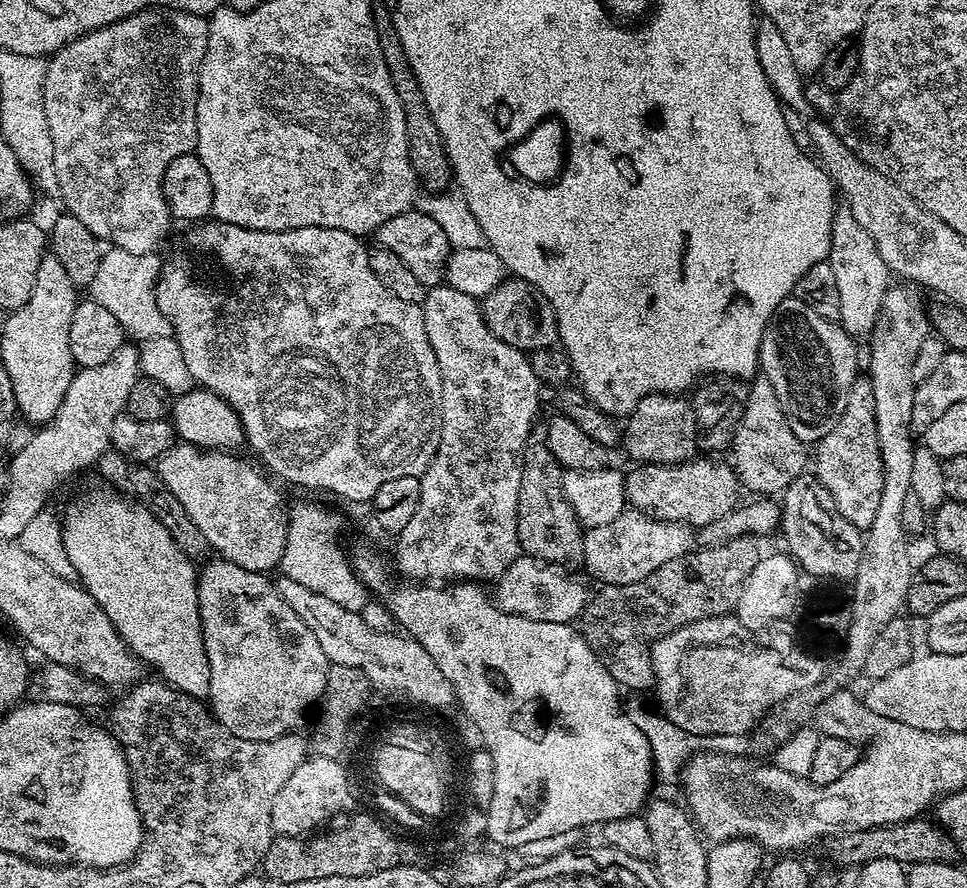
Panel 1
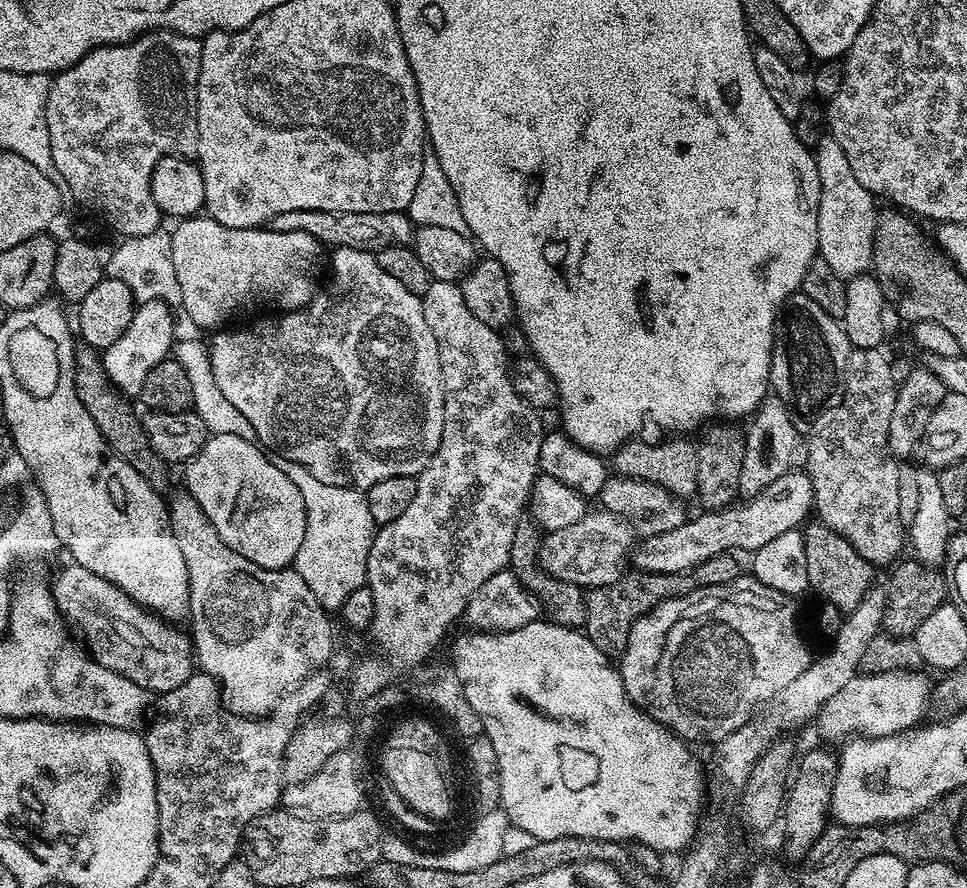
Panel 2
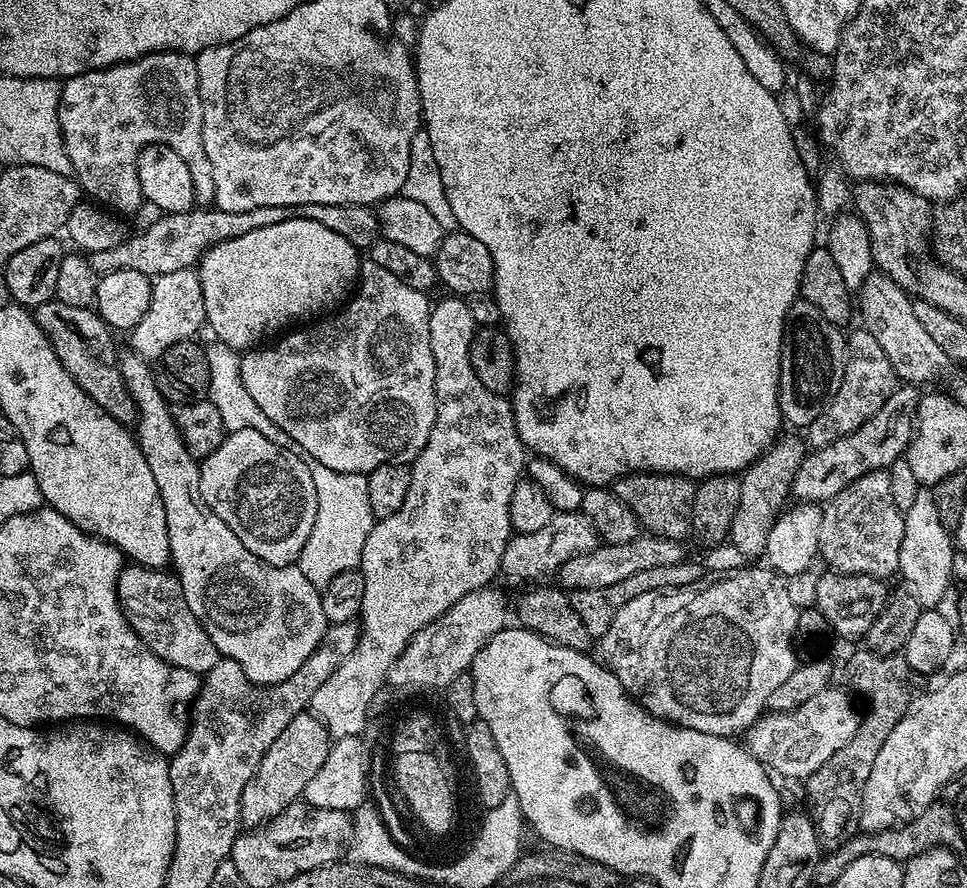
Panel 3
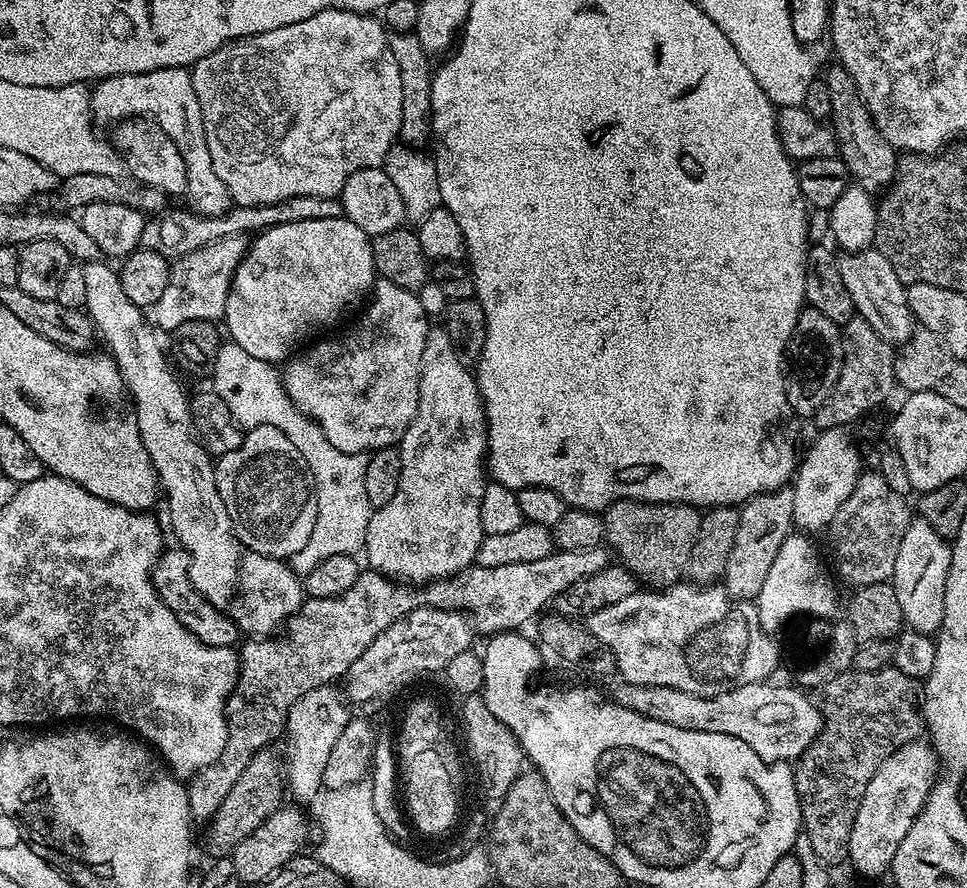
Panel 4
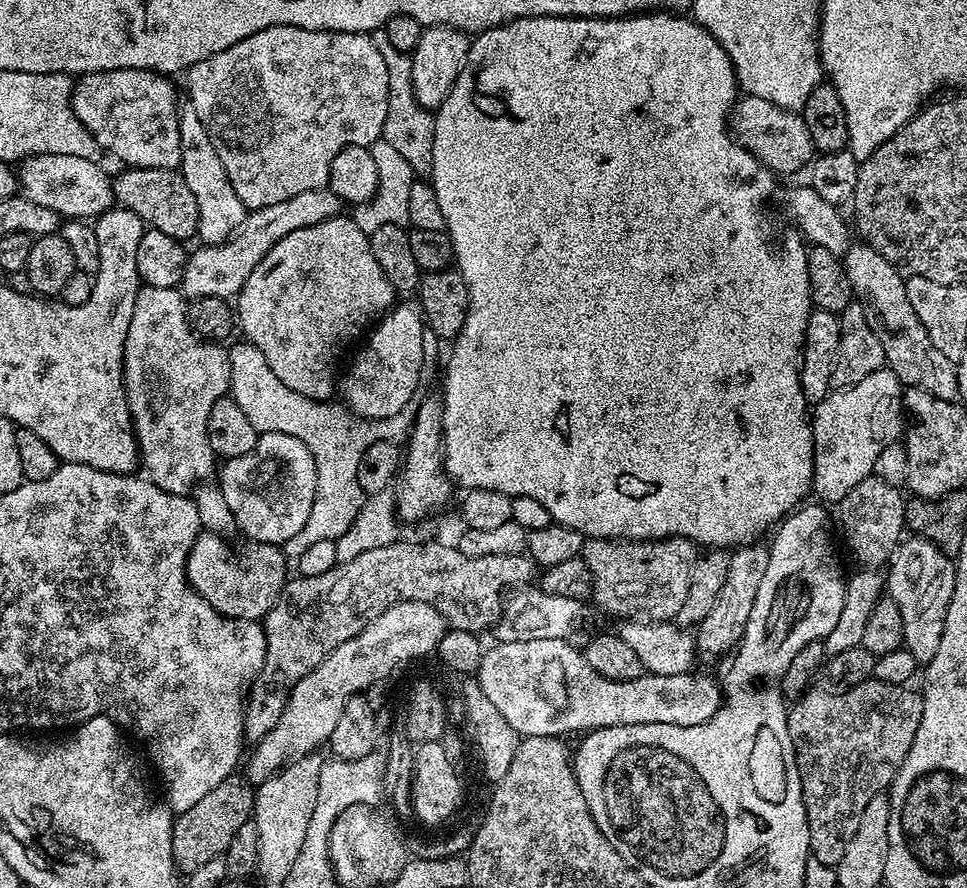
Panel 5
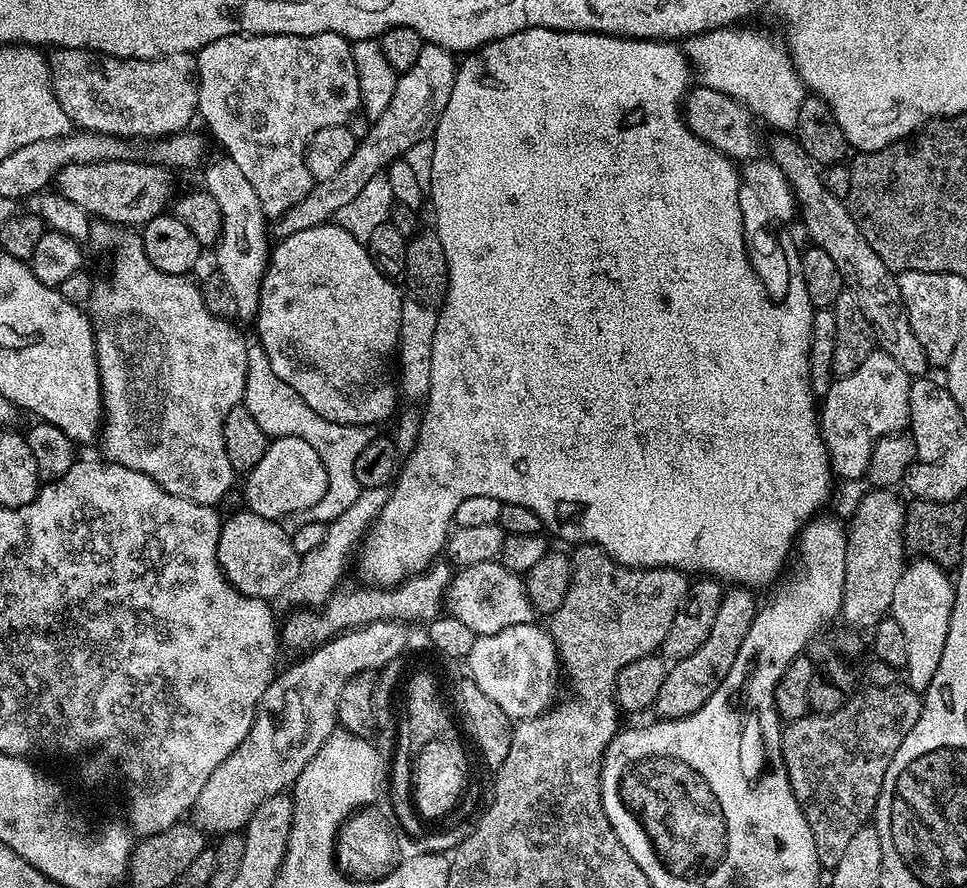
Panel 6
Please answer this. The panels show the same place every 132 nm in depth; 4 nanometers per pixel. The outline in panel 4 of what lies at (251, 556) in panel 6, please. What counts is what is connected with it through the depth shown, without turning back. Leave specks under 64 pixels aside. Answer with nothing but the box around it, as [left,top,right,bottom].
[152,546,241,647]

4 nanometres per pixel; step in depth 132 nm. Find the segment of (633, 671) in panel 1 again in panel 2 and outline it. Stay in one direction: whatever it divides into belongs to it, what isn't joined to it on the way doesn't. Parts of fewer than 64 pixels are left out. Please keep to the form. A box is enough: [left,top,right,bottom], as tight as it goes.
[583,554,742,657]

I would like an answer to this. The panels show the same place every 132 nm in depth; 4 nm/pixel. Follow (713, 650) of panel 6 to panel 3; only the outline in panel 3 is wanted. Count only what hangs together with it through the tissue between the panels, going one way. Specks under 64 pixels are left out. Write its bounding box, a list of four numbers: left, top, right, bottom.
[730,435,806,556]

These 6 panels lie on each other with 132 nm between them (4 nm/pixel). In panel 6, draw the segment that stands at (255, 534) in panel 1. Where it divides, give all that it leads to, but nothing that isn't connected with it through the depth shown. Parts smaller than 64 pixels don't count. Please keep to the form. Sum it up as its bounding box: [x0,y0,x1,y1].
[243,436,328,522]

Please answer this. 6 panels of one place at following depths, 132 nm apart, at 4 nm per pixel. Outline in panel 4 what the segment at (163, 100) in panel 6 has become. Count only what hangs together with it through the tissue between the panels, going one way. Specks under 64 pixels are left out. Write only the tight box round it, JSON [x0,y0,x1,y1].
[110,118,187,198]

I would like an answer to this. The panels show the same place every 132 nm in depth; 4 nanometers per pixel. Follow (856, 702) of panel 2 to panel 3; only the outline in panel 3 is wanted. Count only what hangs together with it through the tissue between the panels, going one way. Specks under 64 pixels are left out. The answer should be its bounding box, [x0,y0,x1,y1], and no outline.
[746,686,860,781]

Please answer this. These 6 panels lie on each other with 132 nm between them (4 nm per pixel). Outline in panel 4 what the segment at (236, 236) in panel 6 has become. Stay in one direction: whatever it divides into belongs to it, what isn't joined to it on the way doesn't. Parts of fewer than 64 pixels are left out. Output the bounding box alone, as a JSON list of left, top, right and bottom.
[91,68,233,216]

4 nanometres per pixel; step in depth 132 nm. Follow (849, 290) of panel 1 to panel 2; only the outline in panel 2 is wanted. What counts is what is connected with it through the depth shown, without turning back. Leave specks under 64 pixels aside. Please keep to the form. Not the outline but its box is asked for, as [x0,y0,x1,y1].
[814,135,877,280]

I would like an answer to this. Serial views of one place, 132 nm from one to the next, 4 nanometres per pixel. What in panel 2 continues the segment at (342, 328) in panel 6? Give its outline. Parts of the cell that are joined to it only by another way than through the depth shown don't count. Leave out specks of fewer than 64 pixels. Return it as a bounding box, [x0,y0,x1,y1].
[171,214,322,330]

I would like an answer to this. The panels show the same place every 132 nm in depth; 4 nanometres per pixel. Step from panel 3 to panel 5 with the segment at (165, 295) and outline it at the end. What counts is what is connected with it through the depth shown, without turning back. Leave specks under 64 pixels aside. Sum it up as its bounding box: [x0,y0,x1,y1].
[179,188,343,301]

